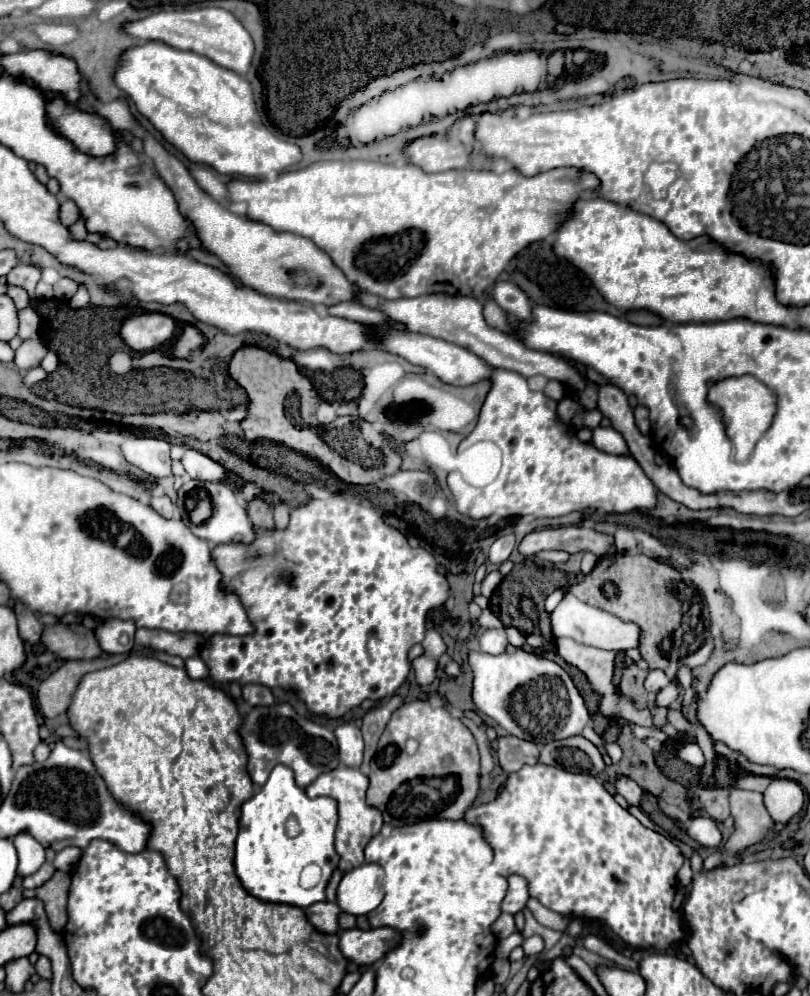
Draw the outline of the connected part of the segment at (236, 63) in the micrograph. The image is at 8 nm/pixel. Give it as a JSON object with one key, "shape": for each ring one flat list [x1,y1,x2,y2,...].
{"shape":[[197,8,197,10,173,10,173,12,157,12,147,16,145,20,133,22,125,26,125,32,137,38,139,42,145,40,161,40,179,50,191,50,201,56,207,56,215,64,229,68,237,74,245,74,253,56,253,40,249,32,241,26,241,22,223,8]]}

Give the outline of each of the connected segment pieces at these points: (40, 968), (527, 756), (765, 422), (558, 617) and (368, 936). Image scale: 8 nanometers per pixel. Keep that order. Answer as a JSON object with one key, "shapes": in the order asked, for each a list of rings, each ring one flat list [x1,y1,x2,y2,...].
{"shapes":[[[39,956,37,964,35,964,35,970,37,970,37,974,39,974,41,978,45,978,45,980,51,980,51,978,53,978,53,970,51,970,51,960,49,960,47,956]],[[503,736,497,744,497,758,499,764,507,774,517,772,525,764,539,762,539,748,535,742,521,740,517,736]],[[737,376,729,380,719,380,717,384,709,384,709,396,707,400,719,408,723,420,725,420,725,430,729,432,729,440,733,442,735,448,735,460,745,462,757,440,769,430,769,424,773,422,773,412,777,412,777,398,773,396,771,388,765,388,755,376]],[[565,594,563,600,559,602,559,606,551,612,551,626,553,626,553,634,557,638,567,636,567,638,577,640,579,644,601,648,601,650,627,652,631,648,639,648,639,644,641,644,641,628,637,628,637,624,617,620,617,616,613,616,605,610,593,608,593,606,577,600,573,594]],[[393,928,343,930,339,948,343,956,355,964,375,964,385,956,385,952,393,950]]]}

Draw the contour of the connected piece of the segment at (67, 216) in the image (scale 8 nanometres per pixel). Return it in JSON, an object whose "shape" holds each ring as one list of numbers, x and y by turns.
{"shape":[[71,200,61,202,59,212,61,212,61,224,65,224,65,226,71,226,79,218,79,210,77,210,77,206]]}

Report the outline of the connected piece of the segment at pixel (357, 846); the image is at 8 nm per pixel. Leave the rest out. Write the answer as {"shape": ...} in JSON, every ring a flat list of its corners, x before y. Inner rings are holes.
{"shape":[[337,766,333,772,323,772,315,782,311,782,305,792,307,796,329,796,337,800,337,810,339,810,339,822,337,822,337,832,335,832,335,850,339,854,339,870,349,872,357,866,363,864,363,848,365,844,379,834,383,826,383,816,377,812,377,808,369,808,365,802,365,790,369,786,367,776,349,766]]}

